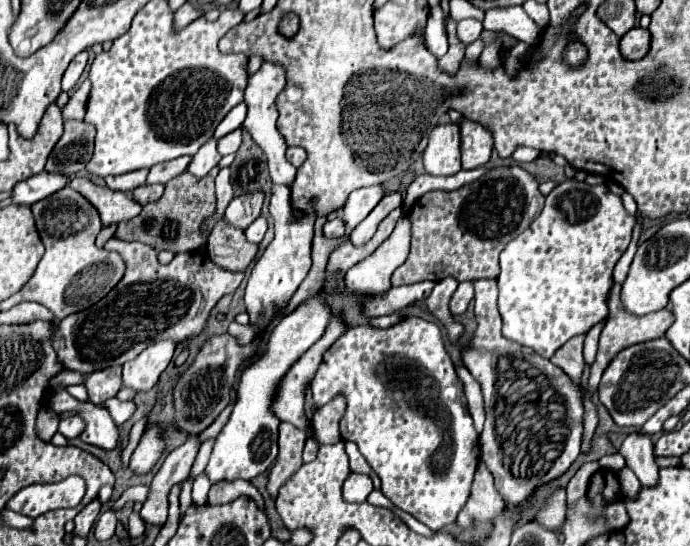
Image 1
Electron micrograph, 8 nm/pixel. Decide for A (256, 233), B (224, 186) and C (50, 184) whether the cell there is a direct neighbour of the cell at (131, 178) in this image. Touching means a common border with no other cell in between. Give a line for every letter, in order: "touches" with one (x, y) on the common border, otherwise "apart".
A: apart
B: apart
C: apart

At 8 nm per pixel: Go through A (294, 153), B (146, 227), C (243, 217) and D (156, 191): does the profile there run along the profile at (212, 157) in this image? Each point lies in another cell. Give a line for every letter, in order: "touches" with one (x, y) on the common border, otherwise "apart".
A: apart
B: touches (200, 177)
C: apart
D: apart

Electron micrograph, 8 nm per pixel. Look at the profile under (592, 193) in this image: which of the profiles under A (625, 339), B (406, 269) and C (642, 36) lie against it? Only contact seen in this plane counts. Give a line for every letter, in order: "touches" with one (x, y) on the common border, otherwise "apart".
A: touches (607, 302)
B: touches (517, 235)
C: apart

